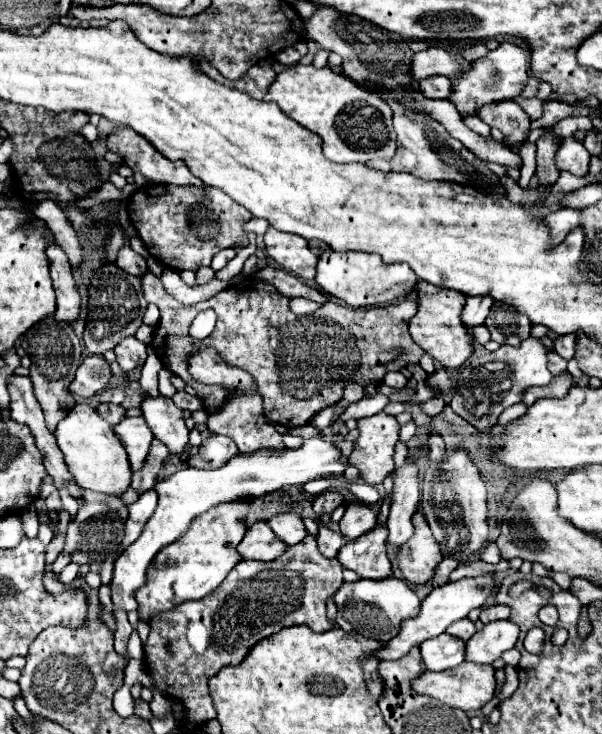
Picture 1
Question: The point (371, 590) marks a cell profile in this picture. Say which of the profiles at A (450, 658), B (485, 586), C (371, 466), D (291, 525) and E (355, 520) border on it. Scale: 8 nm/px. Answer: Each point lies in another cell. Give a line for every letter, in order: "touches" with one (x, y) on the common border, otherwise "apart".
A: apart
B: touches (404, 621)
C: apart
D: apart
E: apart

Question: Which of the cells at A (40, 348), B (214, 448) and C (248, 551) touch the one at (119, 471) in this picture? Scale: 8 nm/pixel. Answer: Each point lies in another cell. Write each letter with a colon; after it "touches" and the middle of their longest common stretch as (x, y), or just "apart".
A: touches (64, 417)
B: apart
C: apart

